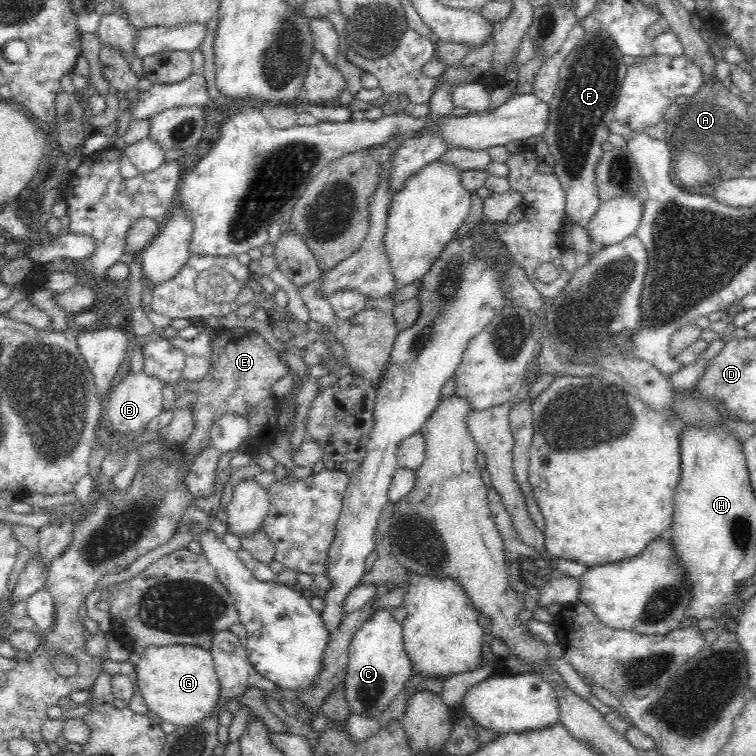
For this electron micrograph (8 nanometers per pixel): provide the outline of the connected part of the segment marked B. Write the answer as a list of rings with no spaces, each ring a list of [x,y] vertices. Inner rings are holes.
[[[140,371],[139,373],[129,372],[124,376],[117,386],[113,388],[113,392],[109,397],[108,406],[106,406],[106,414],[104,421],[106,427],[110,428],[117,434],[138,434],[143,432],[148,423],[160,414],[163,410],[162,406],[162,388],[164,383],[160,379],[152,377]]]

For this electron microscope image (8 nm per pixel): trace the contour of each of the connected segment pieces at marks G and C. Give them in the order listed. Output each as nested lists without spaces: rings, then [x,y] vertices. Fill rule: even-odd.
[[[198,645],[148,646],[136,659],[135,673],[147,708],[161,720],[192,727],[220,710],[220,681],[210,650]]]
[[[382,608],[361,625],[349,646],[348,670],[345,674],[349,709],[364,716],[378,716],[404,689],[413,672],[412,661],[404,650],[404,630],[394,619],[393,609]]]

